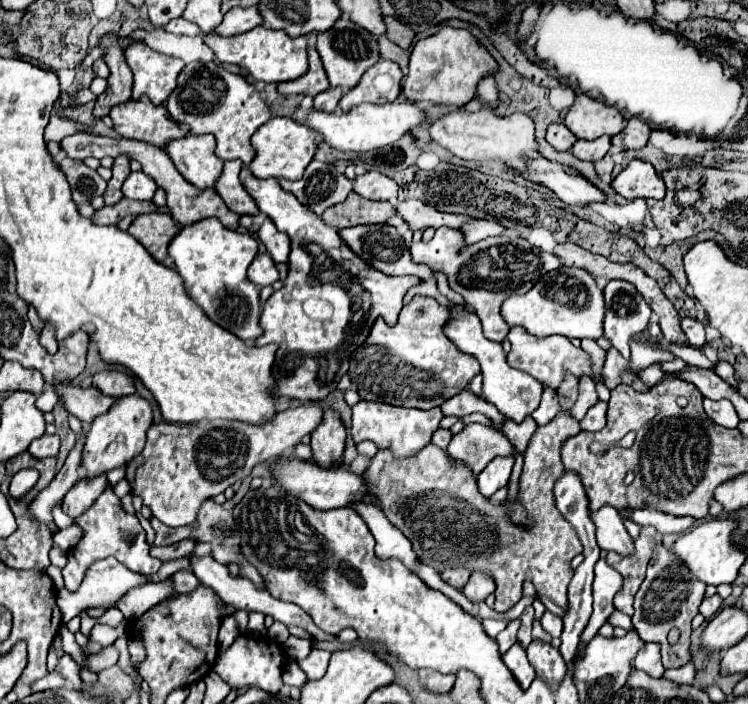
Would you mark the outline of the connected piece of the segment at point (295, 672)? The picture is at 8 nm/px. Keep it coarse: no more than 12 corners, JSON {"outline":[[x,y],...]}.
{"outline":[[296,663],[284,671],[286,685],[302,687],[308,681],[306,673]]}

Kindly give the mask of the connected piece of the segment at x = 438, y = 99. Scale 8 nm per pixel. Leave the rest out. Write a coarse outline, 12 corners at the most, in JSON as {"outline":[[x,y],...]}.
{"outline":[[468,29],[416,41],[402,93],[458,107],[494,73]]}

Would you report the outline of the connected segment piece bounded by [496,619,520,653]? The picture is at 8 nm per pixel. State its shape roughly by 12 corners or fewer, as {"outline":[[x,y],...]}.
{"outline":[[512,619],[496,637],[500,651],[516,643],[520,619]]}

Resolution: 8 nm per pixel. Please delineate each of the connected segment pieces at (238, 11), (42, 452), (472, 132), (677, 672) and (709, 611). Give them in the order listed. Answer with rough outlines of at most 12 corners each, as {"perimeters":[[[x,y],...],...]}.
{"perimeters":[[[234,7],[210,33],[232,37],[262,25],[256,7]],[[42,435],[30,447],[30,455],[56,457],[58,435]],[[450,111],[432,139],[460,159],[536,159],[526,113]],[[694,665],[666,669],[664,679],[692,685]],[[716,593],[702,601],[700,613],[706,619],[720,609],[722,597]]]}

